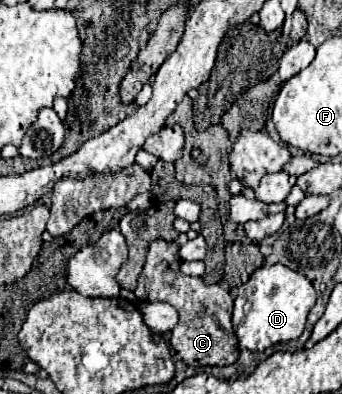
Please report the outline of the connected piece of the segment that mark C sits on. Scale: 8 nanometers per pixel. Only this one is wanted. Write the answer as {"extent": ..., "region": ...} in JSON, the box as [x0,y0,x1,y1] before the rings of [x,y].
{"extent":[134,238,238,368],"region":[[[156,238],[148,244],[146,264],[138,276],[138,286],[134,290],[140,302],[168,302],[178,314],[178,326],[172,330],[170,344],[176,354],[194,368],[200,366],[230,366],[238,360],[238,340],[232,330],[232,306],[234,300],[230,292],[220,286],[206,286],[202,278],[184,276],[180,272],[180,246],[174,240]]]}

